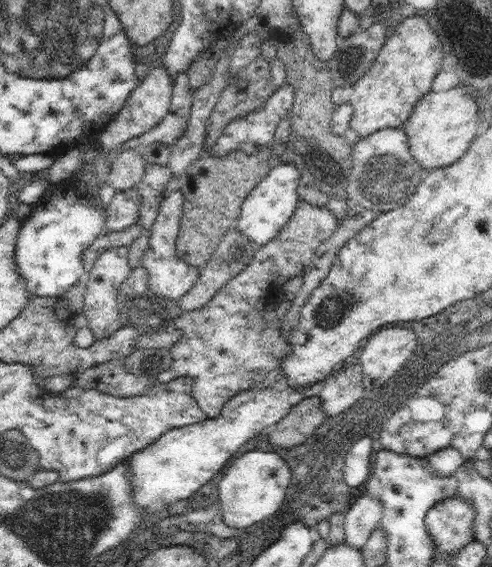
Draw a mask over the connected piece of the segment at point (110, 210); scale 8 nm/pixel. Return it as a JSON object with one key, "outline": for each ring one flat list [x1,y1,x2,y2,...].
{"outline":[[137,187,131,188,127,191,117,192,112,198,110,204,105,206,105,230,120,231,135,225,139,220,140,195,141,194,139,194,139,188]]}

